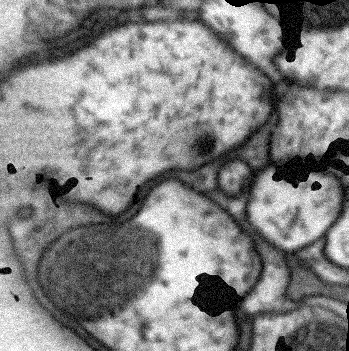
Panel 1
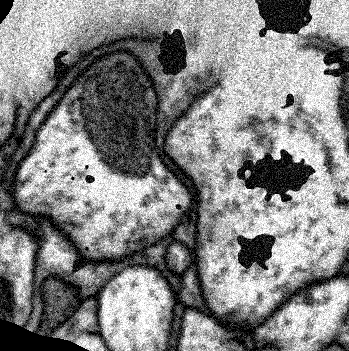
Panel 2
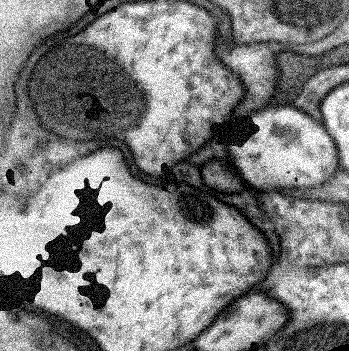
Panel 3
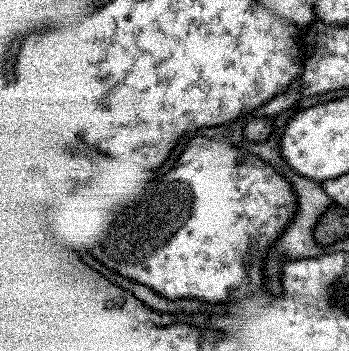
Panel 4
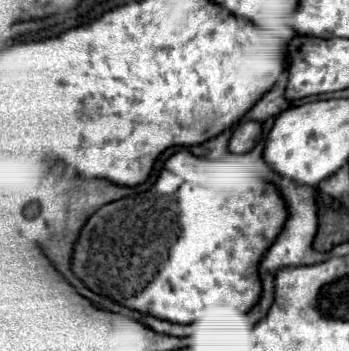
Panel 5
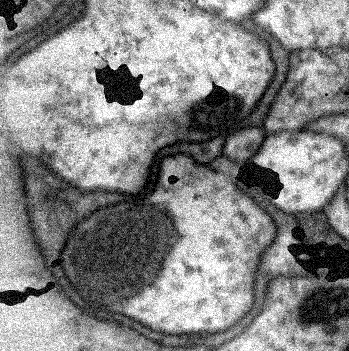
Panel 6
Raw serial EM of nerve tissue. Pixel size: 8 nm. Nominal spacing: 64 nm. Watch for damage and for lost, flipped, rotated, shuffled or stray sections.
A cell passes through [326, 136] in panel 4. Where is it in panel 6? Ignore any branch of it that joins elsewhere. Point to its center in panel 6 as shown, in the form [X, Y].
[298, 173]

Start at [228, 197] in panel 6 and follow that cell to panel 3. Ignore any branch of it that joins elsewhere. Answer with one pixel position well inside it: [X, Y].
[147, 71]

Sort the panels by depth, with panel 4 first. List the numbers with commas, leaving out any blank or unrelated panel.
4, 2, 5, 1, 3, 6

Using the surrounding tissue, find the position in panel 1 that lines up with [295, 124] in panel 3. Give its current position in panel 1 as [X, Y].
[298, 237]

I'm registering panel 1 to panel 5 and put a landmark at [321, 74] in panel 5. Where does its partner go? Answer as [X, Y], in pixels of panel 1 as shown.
[306, 129]

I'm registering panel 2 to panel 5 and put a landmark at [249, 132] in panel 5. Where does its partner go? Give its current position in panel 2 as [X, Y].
[180, 259]

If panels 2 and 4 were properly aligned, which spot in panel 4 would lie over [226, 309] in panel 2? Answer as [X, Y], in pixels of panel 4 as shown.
[283, 62]

